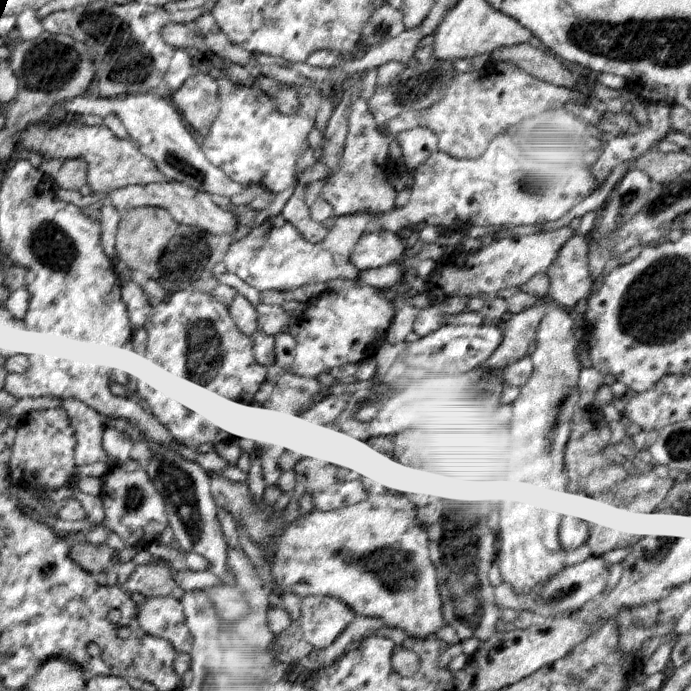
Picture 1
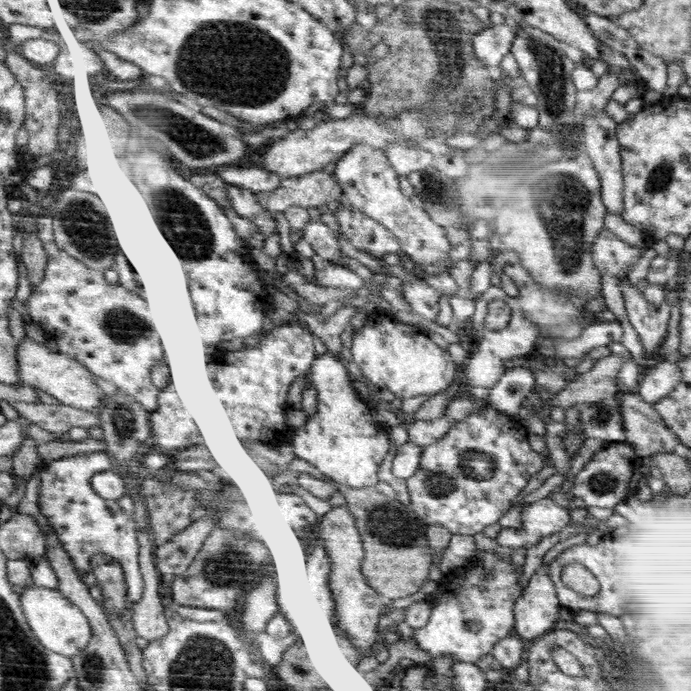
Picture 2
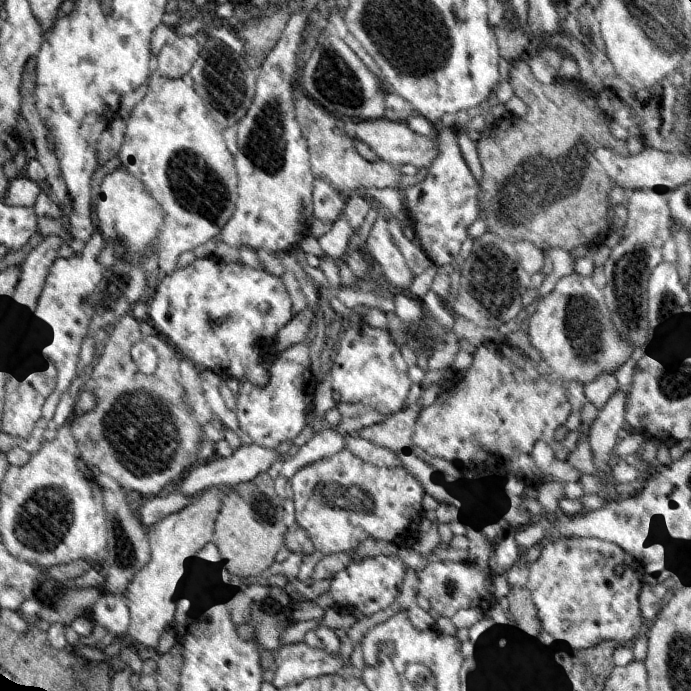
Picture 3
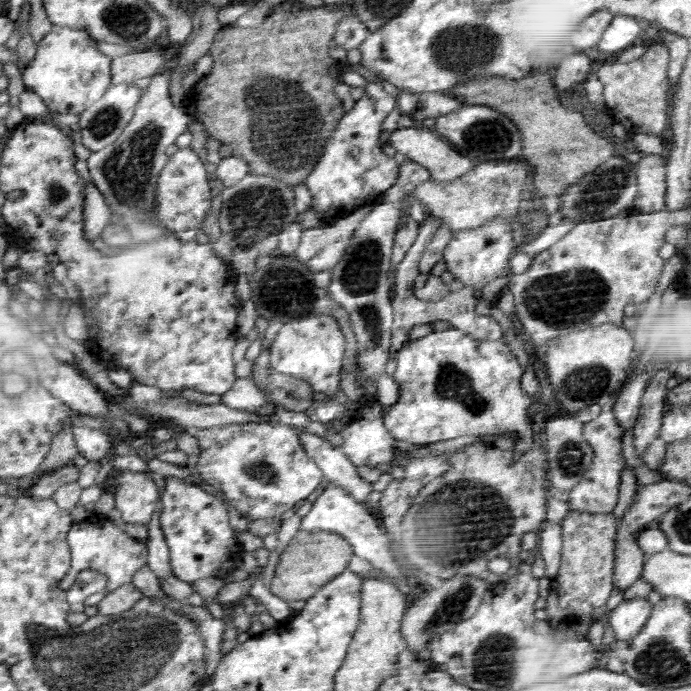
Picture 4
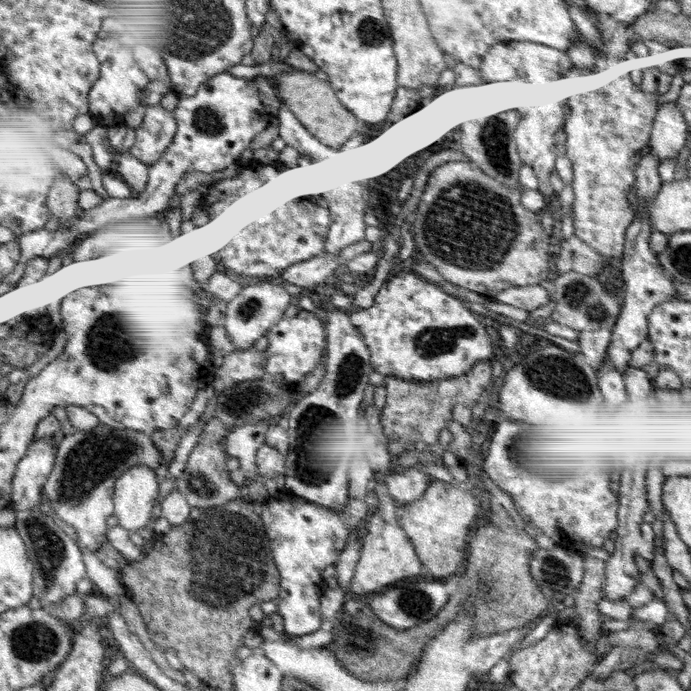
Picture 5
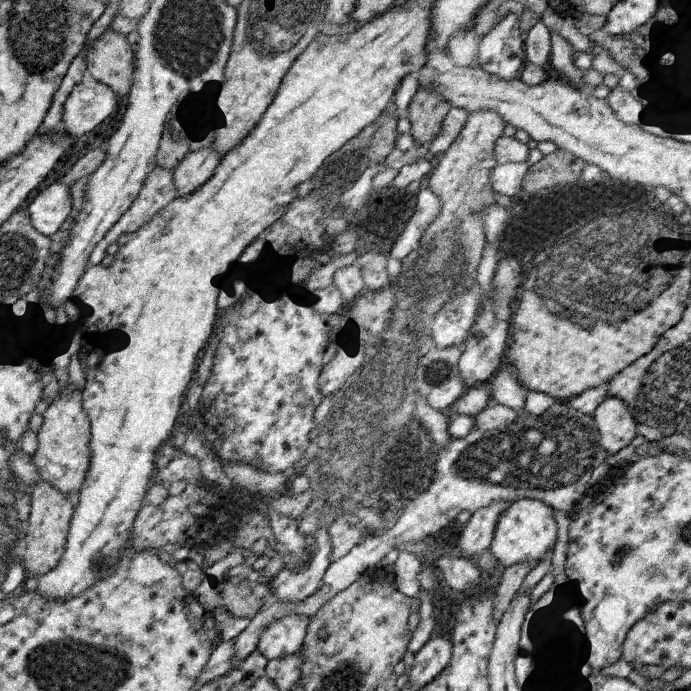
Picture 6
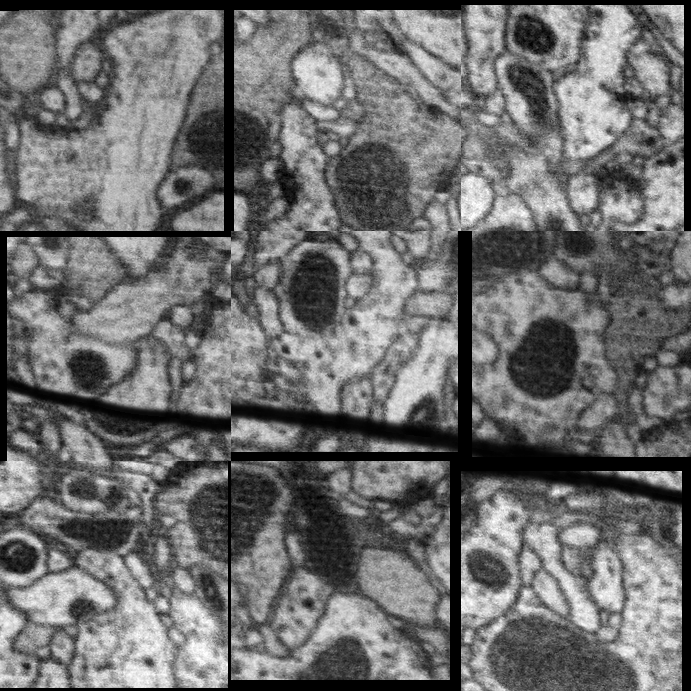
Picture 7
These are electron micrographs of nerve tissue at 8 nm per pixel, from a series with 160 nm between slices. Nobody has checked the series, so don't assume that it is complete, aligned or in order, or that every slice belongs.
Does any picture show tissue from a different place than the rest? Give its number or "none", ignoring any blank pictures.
6

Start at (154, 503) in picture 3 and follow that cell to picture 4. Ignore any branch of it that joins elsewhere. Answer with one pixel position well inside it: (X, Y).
(334, 511)

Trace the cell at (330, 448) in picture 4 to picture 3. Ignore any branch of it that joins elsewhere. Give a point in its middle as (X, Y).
(246, 463)

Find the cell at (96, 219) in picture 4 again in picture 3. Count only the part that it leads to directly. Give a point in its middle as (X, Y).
(602, 437)

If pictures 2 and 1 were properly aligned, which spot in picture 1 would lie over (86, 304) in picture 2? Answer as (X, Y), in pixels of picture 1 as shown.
(504, 106)

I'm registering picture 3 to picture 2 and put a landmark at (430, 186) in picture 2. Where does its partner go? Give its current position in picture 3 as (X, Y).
(491, 250)

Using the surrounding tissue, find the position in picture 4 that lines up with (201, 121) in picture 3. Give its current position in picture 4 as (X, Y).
(589, 239)

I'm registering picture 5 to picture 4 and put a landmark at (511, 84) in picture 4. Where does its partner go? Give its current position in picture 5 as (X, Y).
(433, 661)

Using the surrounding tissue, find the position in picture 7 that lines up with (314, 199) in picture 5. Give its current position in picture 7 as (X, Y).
(379, 504)

